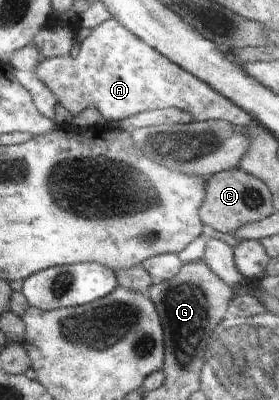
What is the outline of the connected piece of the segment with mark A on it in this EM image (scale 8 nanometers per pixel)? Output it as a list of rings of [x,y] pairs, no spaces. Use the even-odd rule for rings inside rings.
[[[112,16],[89,31],[87,38],[80,40],[77,56],[67,54],[47,58],[37,66],[35,76],[71,114],[79,114],[85,108],[95,108],[97,112],[101,110],[101,116],[107,122],[121,120],[151,106],[173,106],[181,112],[189,112],[193,121],[197,122],[221,119],[239,126],[253,123],[245,110],[221,96],[207,82],[167,60],[166,56],[145,44]]]

